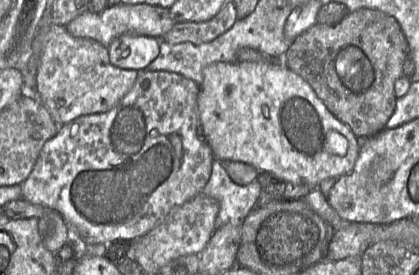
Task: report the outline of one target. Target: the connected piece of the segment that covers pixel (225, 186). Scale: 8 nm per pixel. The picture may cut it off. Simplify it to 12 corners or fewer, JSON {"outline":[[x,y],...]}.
{"outline":[[214,159],[203,193],[218,202],[216,227],[241,226],[260,204],[258,179],[234,183]]}

